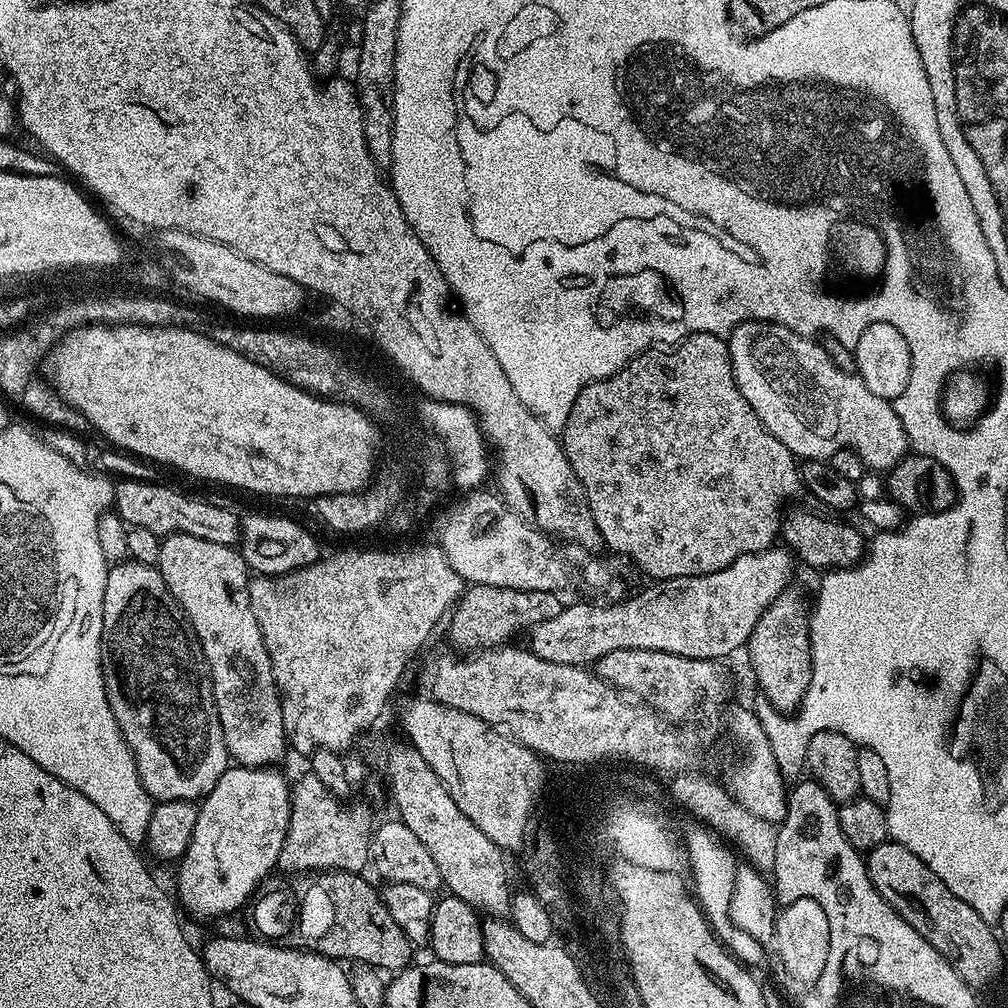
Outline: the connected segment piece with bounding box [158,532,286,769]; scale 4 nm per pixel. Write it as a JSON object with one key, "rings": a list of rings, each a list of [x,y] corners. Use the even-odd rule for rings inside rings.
{"rings":[[[179,532],[161,539],[158,567],[170,594],[184,612],[184,617],[202,646],[208,673],[212,675],[212,693],[229,757],[245,768],[271,769],[279,765],[276,763],[283,758],[284,748],[286,752],[280,692],[276,689],[270,654],[266,650],[258,618],[254,618],[254,610],[250,606],[248,564],[235,547],[206,542],[206,538],[190,538],[190,534]]]}

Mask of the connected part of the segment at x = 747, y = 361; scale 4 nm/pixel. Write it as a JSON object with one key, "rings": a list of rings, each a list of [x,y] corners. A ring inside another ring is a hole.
{"rings":[[[761,320],[742,322],[727,337],[728,353],[732,359],[732,373],[738,390],[746,402],[758,414],[766,426],[786,450],[790,450],[801,461],[818,460],[821,462],[832,458],[836,452],[848,449],[861,459],[865,469],[893,468],[909,451],[908,435],[892,409],[891,400],[883,400],[869,391],[860,377],[851,371],[843,372],[828,357],[824,348],[819,348],[812,338],[805,338],[791,332],[786,326],[778,326]]]}

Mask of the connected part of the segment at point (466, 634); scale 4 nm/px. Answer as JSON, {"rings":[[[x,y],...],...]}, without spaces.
{"rings":[[[471,585],[460,597],[447,621],[448,636],[453,644],[451,647],[461,653],[471,654],[507,645],[511,636],[516,636],[519,632],[527,633],[534,626],[554,618],[554,614],[558,614],[562,607],[562,601],[558,597],[556,592],[542,590],[527,592],[506,586]]]}

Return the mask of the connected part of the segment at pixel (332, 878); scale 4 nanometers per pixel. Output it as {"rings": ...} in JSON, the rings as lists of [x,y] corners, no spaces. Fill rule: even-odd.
{"rings":[[[333,870],[297,875],[293,884],[280,880],[269,892],[261,891],[255,897],[251,923],[269,942],[321,952],[332,960],[359,962],[395,974],[413,963],[414,945],[402,926],[394,922],[378,888],[364,878],[355,872]]]}

